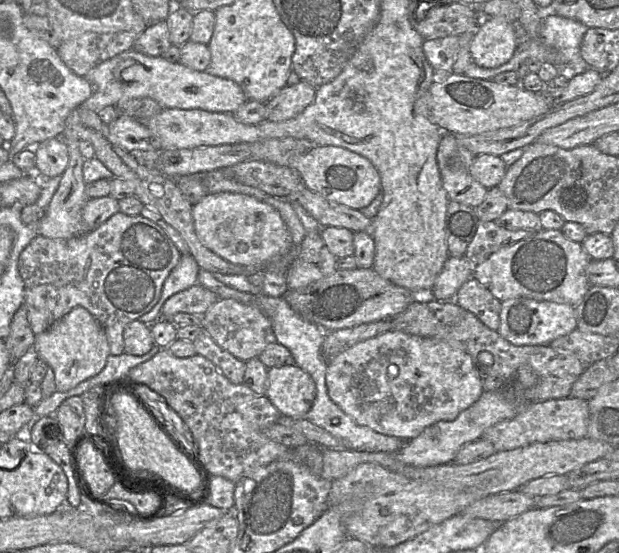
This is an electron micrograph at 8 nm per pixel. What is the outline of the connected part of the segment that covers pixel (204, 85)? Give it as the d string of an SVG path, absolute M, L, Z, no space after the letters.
M134 48L101 62L85 77L92 85L92 95L80 107L95 113L106 106L115 106L120 100L151 98L162 108L233 114L248 100L243 89L230 79L192 70L180 62L170 62L162 56L152 57Z

